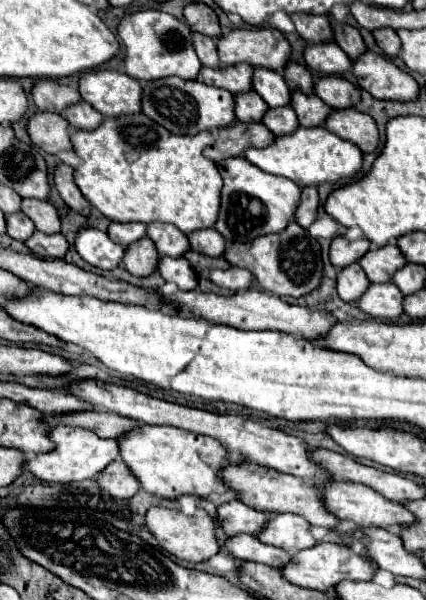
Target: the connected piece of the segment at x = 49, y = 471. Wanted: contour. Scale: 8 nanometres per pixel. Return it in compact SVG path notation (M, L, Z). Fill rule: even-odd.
M55 426L49 432L49 438L57 444L53 452L47 454L37 454L33 460L25 462L25 472L37 476L39 480L45 482L59 482L59 484L71 484L71 482L81 482L95 478L109 462L117 460L119 456L119 444L117 440L105 440L93 434L87 428L79 426Z

